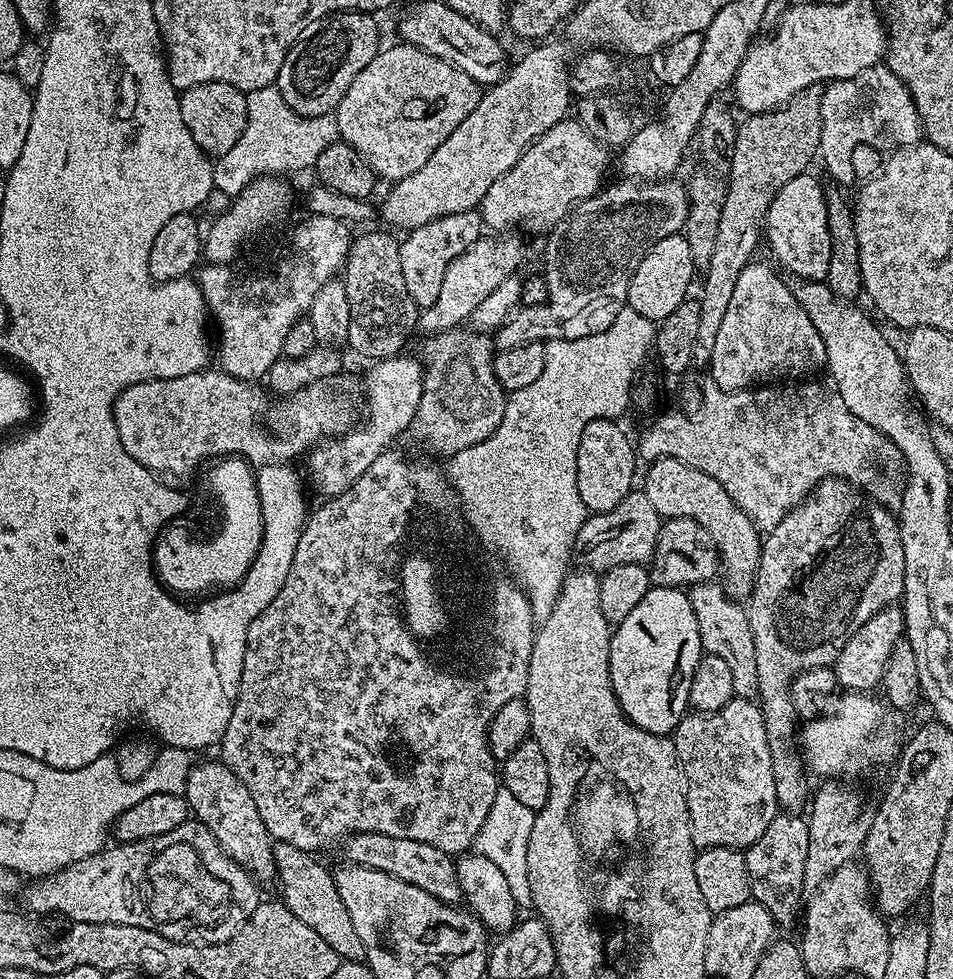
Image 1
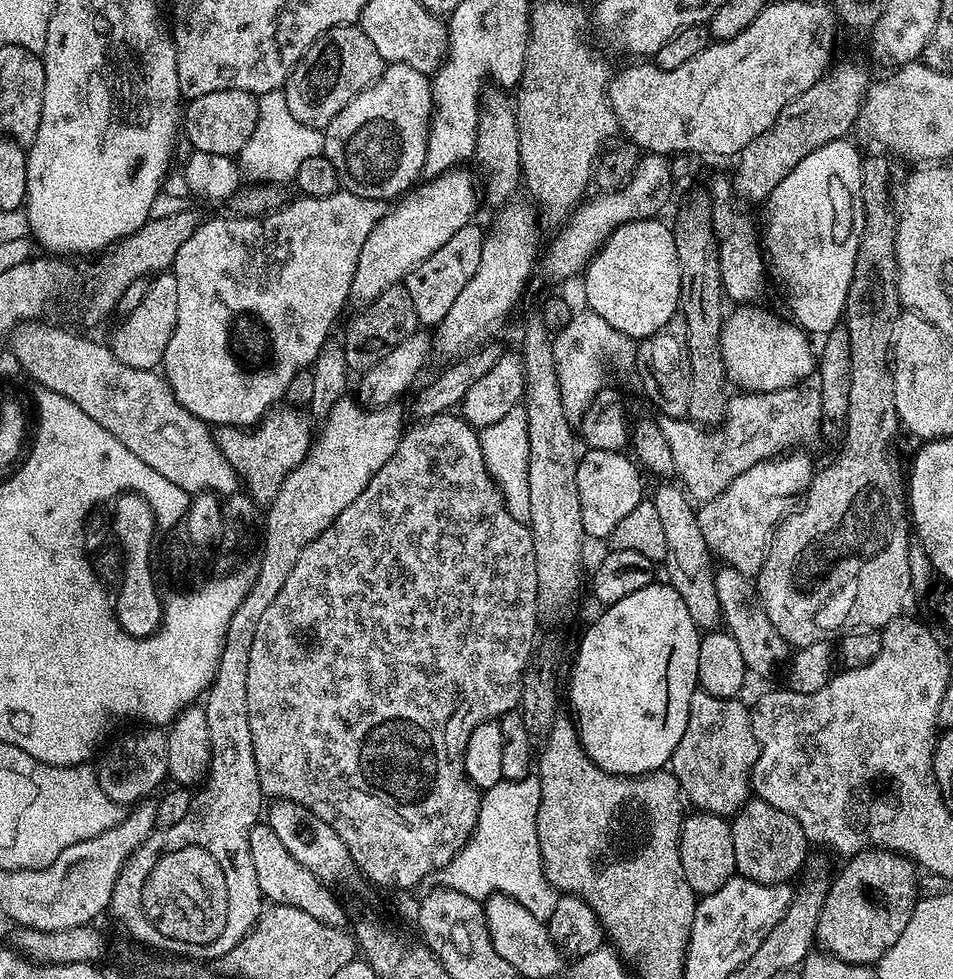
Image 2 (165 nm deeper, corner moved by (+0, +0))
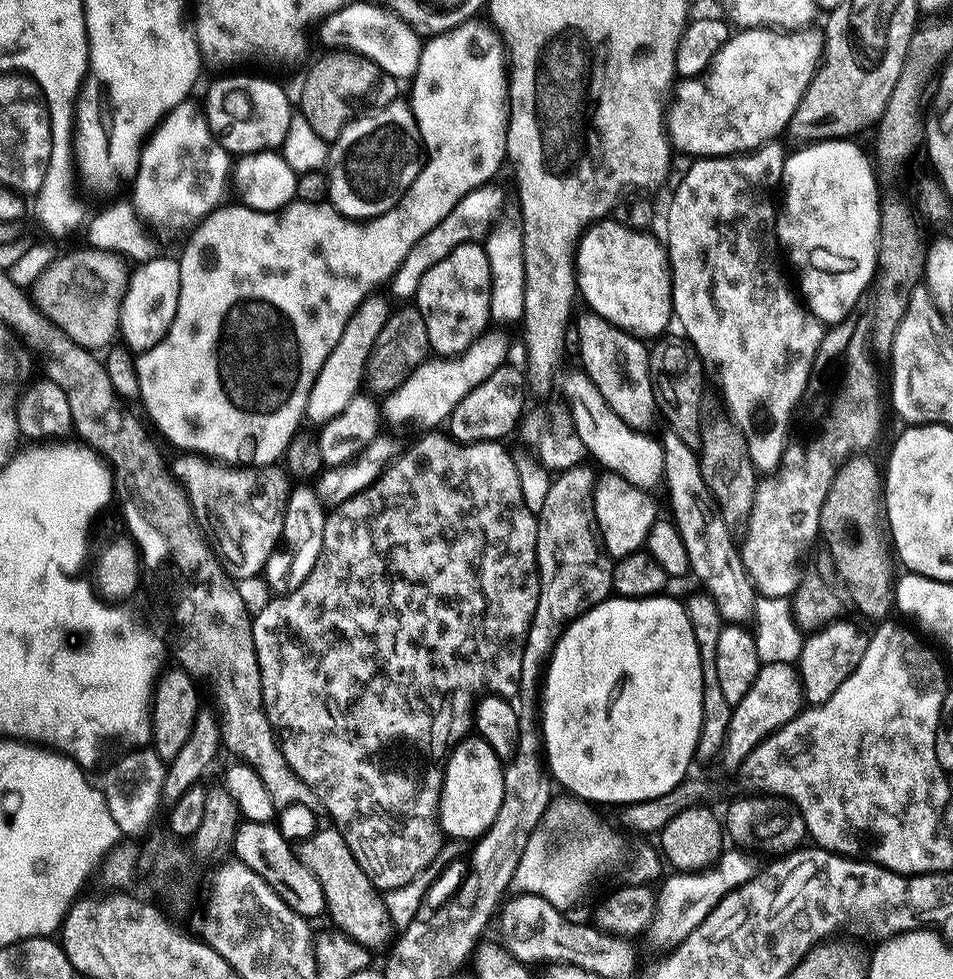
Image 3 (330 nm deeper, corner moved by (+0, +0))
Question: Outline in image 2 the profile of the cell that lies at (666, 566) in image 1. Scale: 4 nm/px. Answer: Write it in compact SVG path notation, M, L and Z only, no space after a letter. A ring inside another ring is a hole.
M790 454L763 460L738 474L738 478L734 478L734 482L726 486L722 494L718 494L718 498L703 501L696 508L696 517L698 530L702 530L702 538L706 538L708 551L719 559L721 556L724 559L721 561L727 567L738 570L744 576L759 576L764 557L768 554L772 532L793 511L798 498L807 493L814 475L813 466L811 455L804 460L794 460Z

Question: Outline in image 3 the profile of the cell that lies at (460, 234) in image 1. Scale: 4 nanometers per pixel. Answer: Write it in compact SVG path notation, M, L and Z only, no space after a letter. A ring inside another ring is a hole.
M483 243L454 246L442 262L434 262L422 274L414 297L414 306L422 314L422 322L426 322L429 349L443 357L464 352L485 331L490 302L490 262Z

